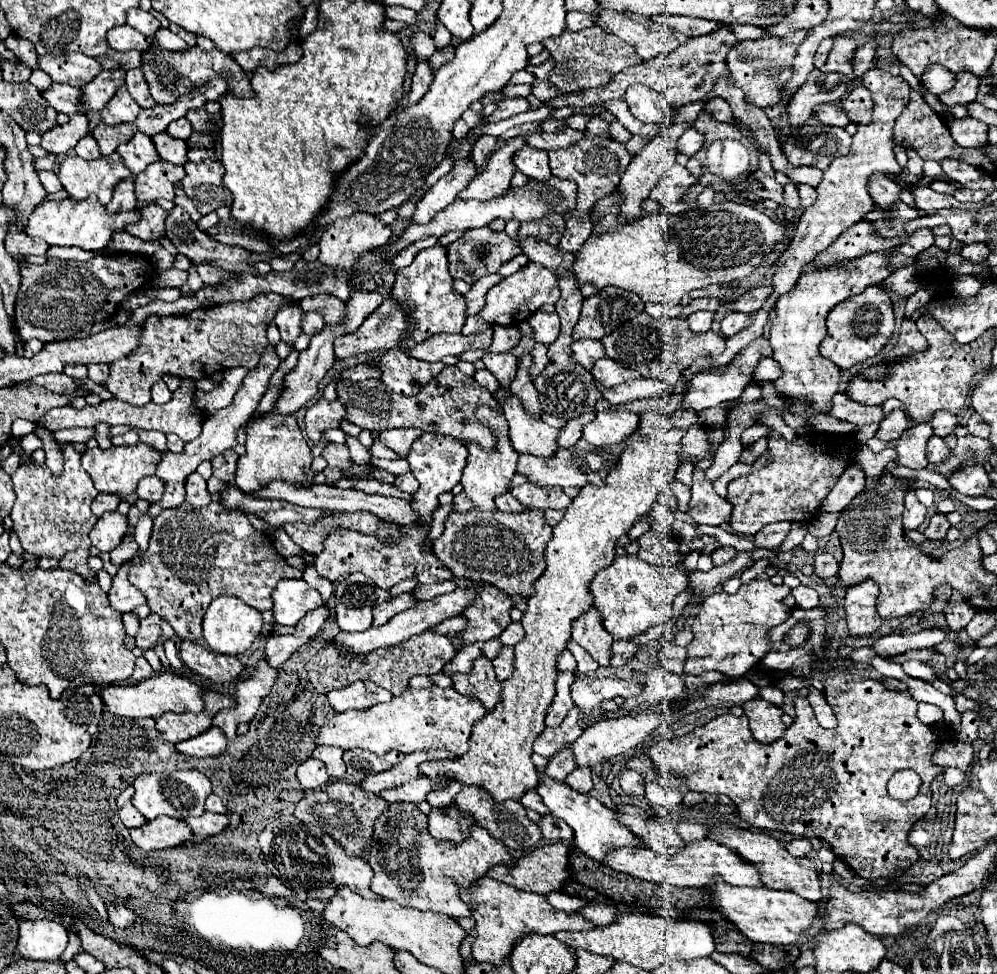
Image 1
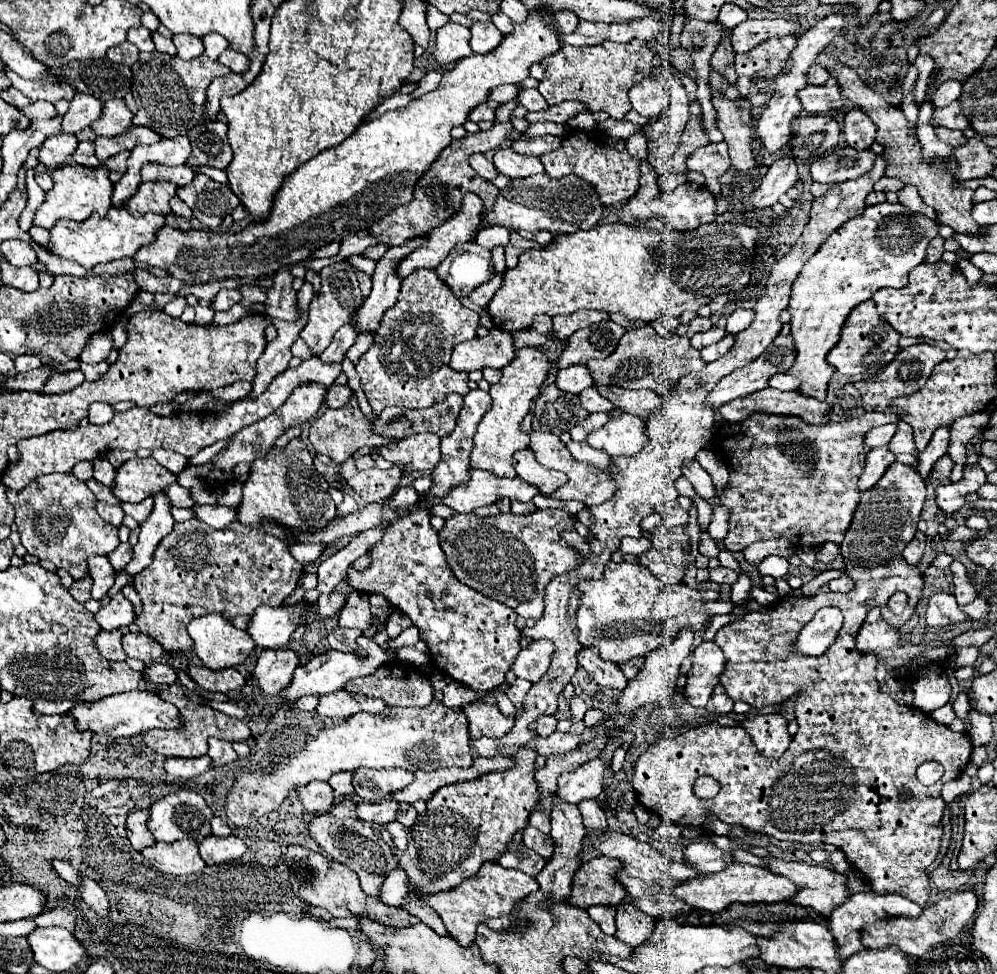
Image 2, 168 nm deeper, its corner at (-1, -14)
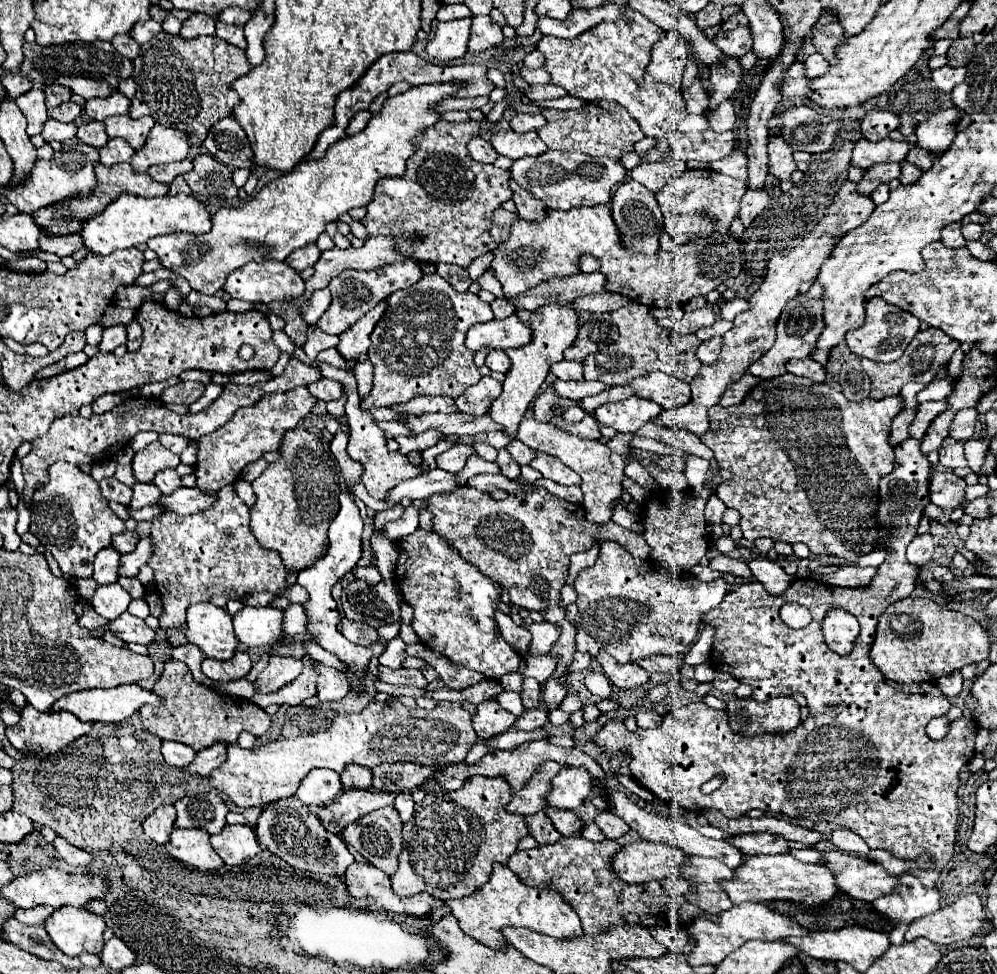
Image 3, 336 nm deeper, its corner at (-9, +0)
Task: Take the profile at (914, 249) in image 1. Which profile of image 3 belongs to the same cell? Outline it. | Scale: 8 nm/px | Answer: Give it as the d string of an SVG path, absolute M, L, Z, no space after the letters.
M960 222L948 224L942 230L942 244L944 246L952 246L952 248L958 248L958 246L964 246L966 244L966 240L962 238L962 232L960 232Z

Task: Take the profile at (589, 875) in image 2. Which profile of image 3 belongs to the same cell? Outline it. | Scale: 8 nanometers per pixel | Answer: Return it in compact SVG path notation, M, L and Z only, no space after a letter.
M630 842L622 846L612 858L614 874L626 884L644 884L658 878L680 876L686 854L668 844Z

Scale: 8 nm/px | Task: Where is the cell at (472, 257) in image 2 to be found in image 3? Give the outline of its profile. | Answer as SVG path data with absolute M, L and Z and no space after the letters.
M436 264L436 272L444 276L444 280L448 280L458 292L466 292L470 286L470 276L466 268L460 268L456 264Z

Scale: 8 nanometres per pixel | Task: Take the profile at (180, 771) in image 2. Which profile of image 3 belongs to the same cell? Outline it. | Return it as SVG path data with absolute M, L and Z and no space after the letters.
M162 742L162 756L170 766L184 768L190 764L190 760L196 758L196 752L180 742Z

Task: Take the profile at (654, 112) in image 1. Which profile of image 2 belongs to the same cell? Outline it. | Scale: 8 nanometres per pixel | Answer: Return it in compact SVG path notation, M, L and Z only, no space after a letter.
M662 76L644 78L640 84L636 84L630 90L632 108L650 120L660 118L660 114L668 108L668 100L670 100L670 94Z

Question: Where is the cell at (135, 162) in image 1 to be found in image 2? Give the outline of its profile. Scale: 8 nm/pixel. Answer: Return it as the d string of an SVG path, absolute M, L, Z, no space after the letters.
M120 152L114 158L108 158L104 162L104 166L110 170L110 180L118 182L118 178L122 178L122 174L126 172L126 160L128 160L130 152Z

